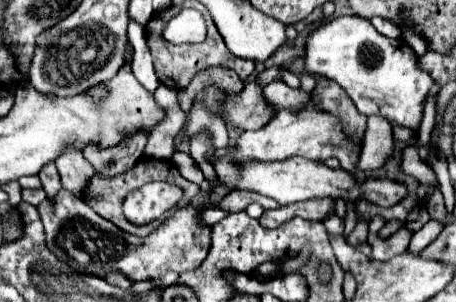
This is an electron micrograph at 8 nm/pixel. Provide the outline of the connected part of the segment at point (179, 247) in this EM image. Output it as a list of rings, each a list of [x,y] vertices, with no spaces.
[[[216,181],[204,197],[196,199],[196,203],[192,205],[178,209],[148,237],[134,237],[124,233],[122,229],[114,227],[114,223],[98,217],[90,207],[86,207],[84,201],[74,199],[74,195],[70,195],[70,191],[66,189],[60,191],[54,203],[44,199],[38,205],[38,211],[46,231],[46,245],[50,247],[50,251],[54,251],[54,255],[58,255],[58,259],[70,263],[70,267],[74,267],[76,271],[86,271],[90,275],[98,273],[98,277],[102,277],[106,269],[118,269],[126,271],[126,275],[130,275],[134,281],[144,281],[160,277],[168,271],[184,273],[200,267],[210,249],[210,227],[202,227],[200,213],[206,207],[220,205],[220,201],[230,191],[232,189],[228,185]]]

